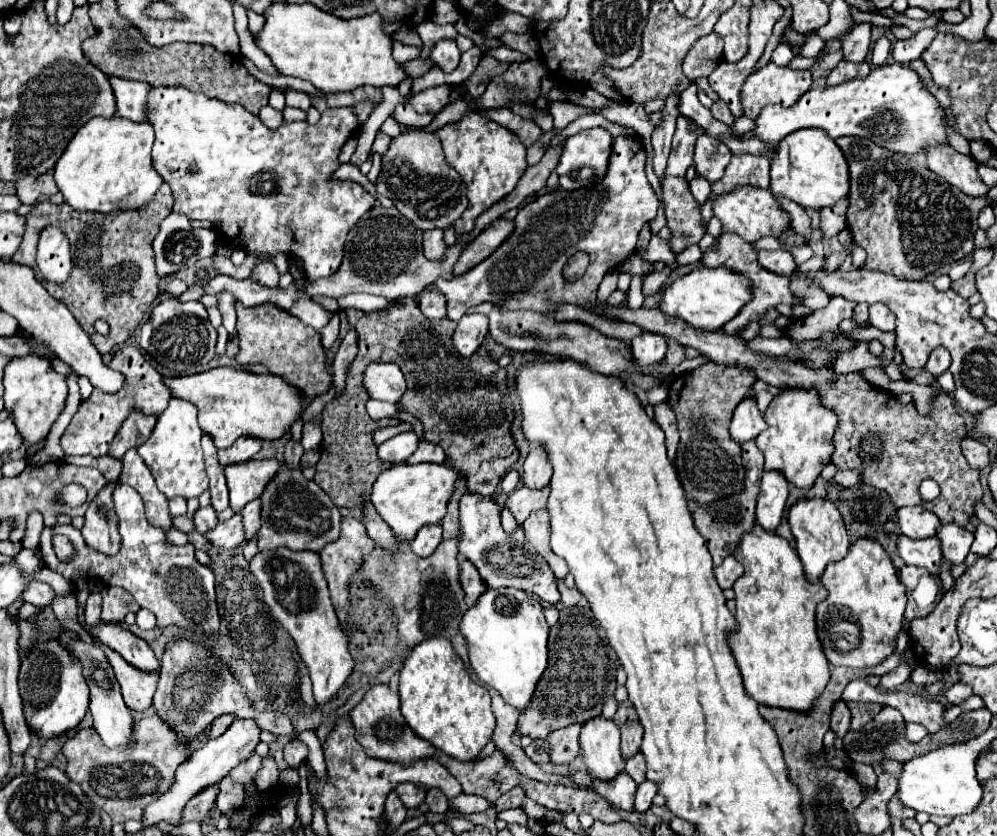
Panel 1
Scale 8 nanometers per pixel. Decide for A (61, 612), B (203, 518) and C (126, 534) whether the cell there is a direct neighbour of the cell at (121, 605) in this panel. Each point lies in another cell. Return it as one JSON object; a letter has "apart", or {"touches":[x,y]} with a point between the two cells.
{"A":"apart","B":"apart","C":{"touches":[126,591]}}

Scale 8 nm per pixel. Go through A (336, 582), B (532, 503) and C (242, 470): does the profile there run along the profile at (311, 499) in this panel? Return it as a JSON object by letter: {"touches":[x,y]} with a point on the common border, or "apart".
{"A":{"touches":[338,536]},"B":"apart","C":{"touches":[267,481]}}

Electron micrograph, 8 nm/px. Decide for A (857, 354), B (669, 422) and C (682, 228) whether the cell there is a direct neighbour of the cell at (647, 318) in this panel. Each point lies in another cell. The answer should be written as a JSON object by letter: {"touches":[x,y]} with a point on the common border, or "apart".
{"A":{"touches":[843,374]},"B":"apart","C":"apart"}

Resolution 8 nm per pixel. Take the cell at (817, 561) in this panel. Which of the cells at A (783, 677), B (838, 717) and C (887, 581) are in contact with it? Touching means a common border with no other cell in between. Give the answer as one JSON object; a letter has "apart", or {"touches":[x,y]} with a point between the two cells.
{"A":{"touches":[802,565]},"B":"apart","C":{"touches":[835,560]}}

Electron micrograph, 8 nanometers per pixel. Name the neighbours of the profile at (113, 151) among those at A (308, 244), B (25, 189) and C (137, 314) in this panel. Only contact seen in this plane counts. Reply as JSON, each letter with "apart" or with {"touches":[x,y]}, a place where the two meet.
{"A":{"touches":[151,151]},"B":{"touches":[54,181]},"C":{"touches":[113,211]}}

